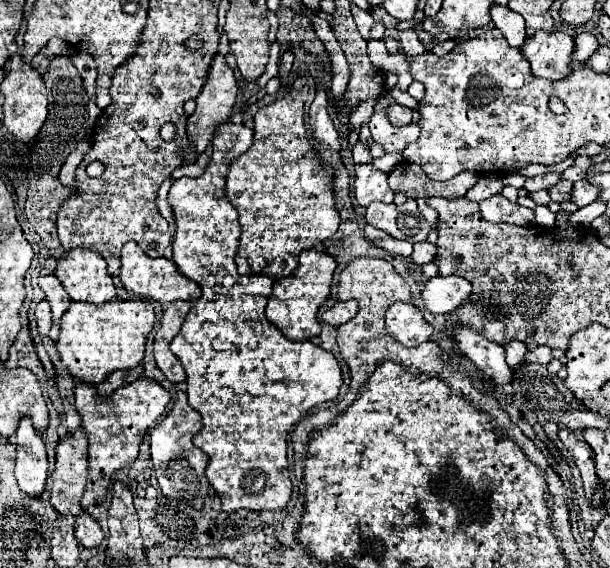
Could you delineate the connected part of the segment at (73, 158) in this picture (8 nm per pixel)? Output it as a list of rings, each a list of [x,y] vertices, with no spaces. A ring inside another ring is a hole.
[[[82,141],[78,143],[78,147],[68,155],[68,159],[64,161],[62,165],[62,171],[60,171],[60,183],[66,185],[66,187],[74,187],[76,185],[76,169],[84,157],[84,153],[88,151],[88,143]]]

